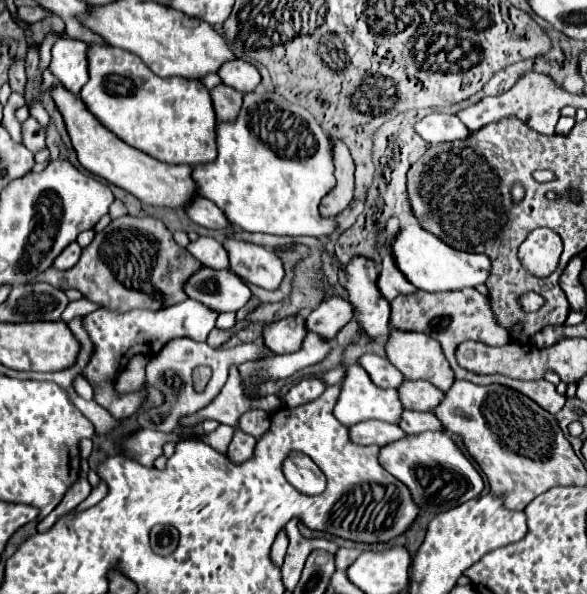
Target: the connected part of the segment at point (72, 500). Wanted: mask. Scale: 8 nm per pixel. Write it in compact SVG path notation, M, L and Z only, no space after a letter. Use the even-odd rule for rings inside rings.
M82 480L82 482L76 482L72 488L68 488L68 492L64 494L64 498L62 498L62 502L42 520L42 522L38 522L38 526L36 526L36 530L38 532L46 532L62 514L66 514L68 510L72 510L72 508L76 508L88 494L90 494L90 490L92 490L92 486L86 482L86 480Z

